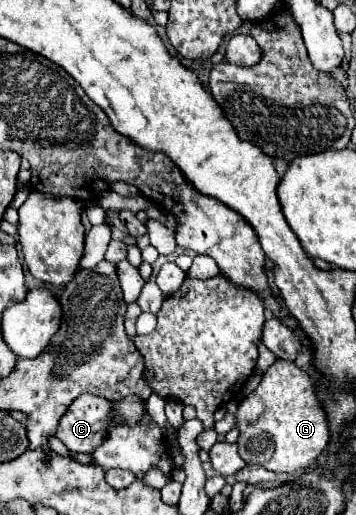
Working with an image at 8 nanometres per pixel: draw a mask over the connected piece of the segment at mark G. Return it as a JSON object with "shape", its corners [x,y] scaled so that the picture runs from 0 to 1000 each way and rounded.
{"shape":[[[775,697],[736,728],[719,759],[685,771],[663,794],[663,829],[674,837],[663,860],[669,880],[691,899],[736,903],[770,918],[865,911],[921,868],[927,837],[916,817],[916,802],[888,775],[865,724],[820,701]]]}

